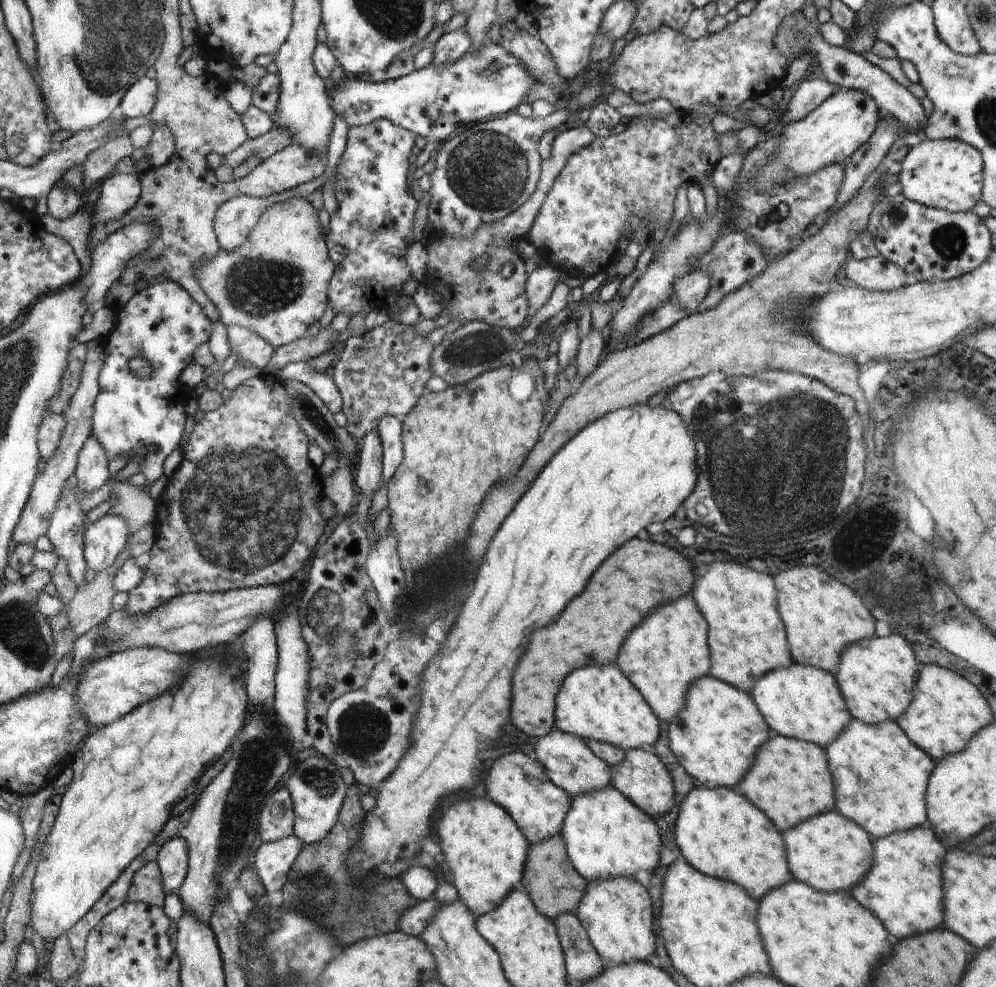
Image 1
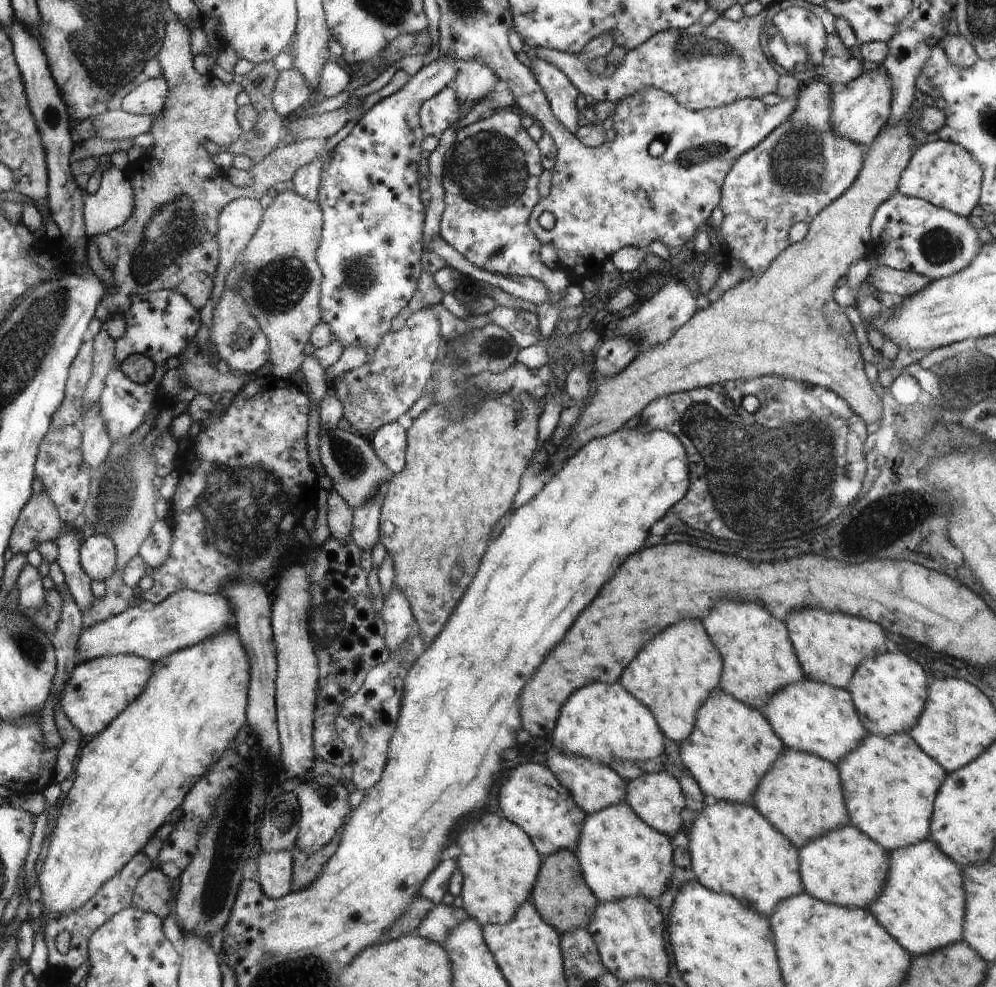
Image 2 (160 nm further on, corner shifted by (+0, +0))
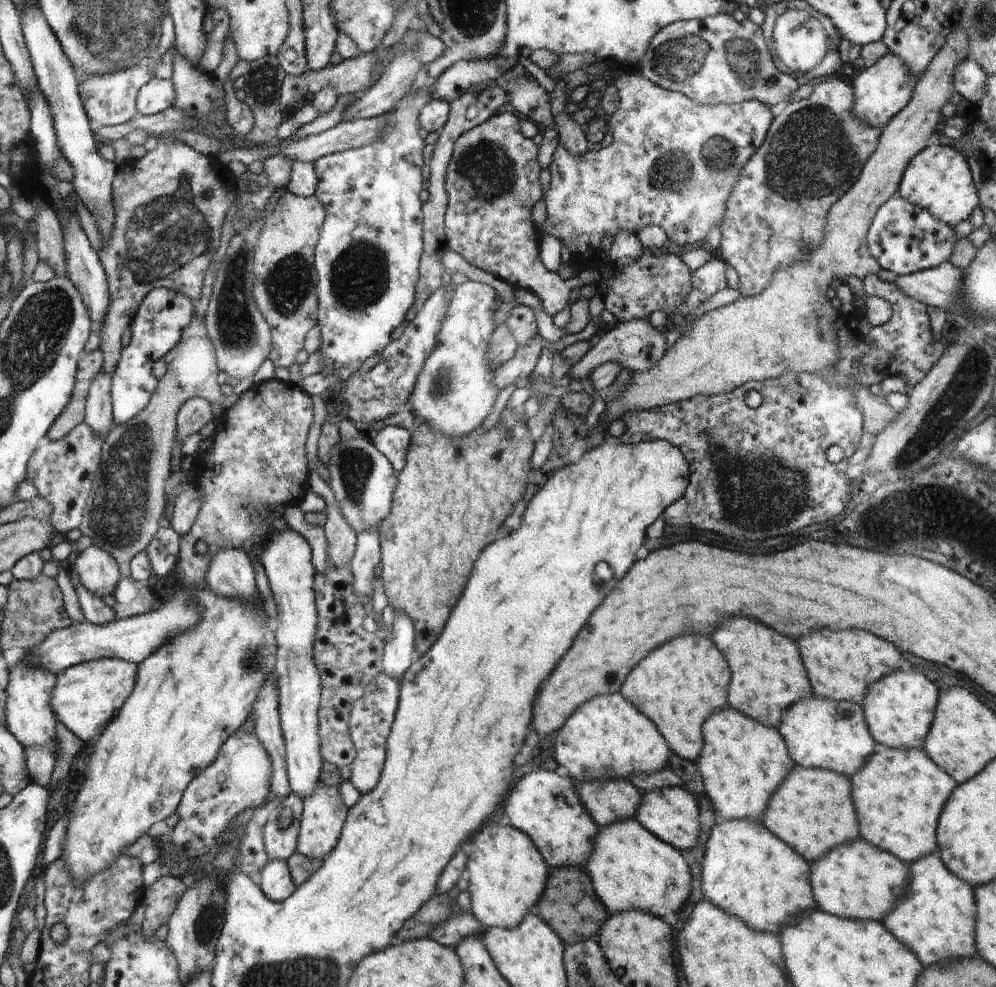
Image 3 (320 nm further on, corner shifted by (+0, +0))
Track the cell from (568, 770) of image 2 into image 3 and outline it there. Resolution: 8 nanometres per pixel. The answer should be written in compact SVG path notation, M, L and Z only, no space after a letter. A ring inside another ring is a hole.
M629 778L580 782L578 793L583 805L600 828L619 820L634 818L642 800L642 793Z

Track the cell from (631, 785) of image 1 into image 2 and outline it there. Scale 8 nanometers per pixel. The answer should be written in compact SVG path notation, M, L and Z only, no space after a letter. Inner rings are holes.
M668 772L651 773L626 784L628 785L626 803L640 820L648 824L648 827L669 838L681 830L683 822L681 815L686 807L685 799L680 784Z

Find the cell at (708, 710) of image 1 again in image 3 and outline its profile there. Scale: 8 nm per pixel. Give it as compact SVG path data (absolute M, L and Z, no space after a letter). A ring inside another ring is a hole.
M732 707L710 715L702 730L703 747L696 763L717 815L762 823L771 796L795 765L783 736L774 727L764 726Z

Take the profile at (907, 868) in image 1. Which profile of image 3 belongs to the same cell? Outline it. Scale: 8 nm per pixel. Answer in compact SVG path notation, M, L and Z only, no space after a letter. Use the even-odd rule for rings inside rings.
M934 852L915 863L908 864L911 870L911 882L906 894L900 898L897 907L892 913L888 913L882 920L882 924L902 943L918 957L922 966L926 969L949 959L964 959L968 957L980 957L975 945L975 920L977 906L974 888L966 881L953 875L942 862L941 854Z

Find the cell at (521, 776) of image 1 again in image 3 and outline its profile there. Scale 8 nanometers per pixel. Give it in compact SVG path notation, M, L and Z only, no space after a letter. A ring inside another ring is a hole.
M542 769L523 776L522 780L519 780L519 783L512 789L512 794L508 796L506 814L510 817L511 826L531 837L550 869L560 867L584 869L595 850L600 826L595 823L595 819L580 800L578 787L579 783L570 775L559 776L556 771L550 772Z

